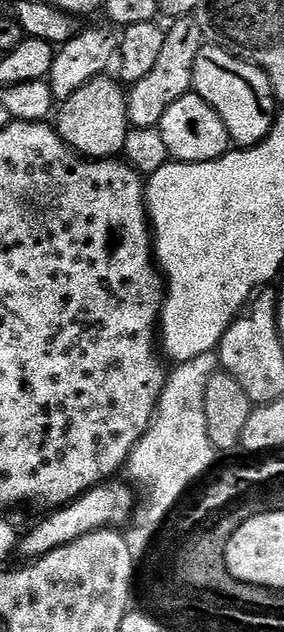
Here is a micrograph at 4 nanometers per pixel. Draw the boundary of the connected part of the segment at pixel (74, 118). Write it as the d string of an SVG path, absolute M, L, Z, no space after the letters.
M105 74L86 82L82 90L74 90L74 94L59 105L54 116L54 127L57 134L72 145L73 151L80 156L90 160L111 160L119 157L126 146L130 131L128 98L119 79Z

